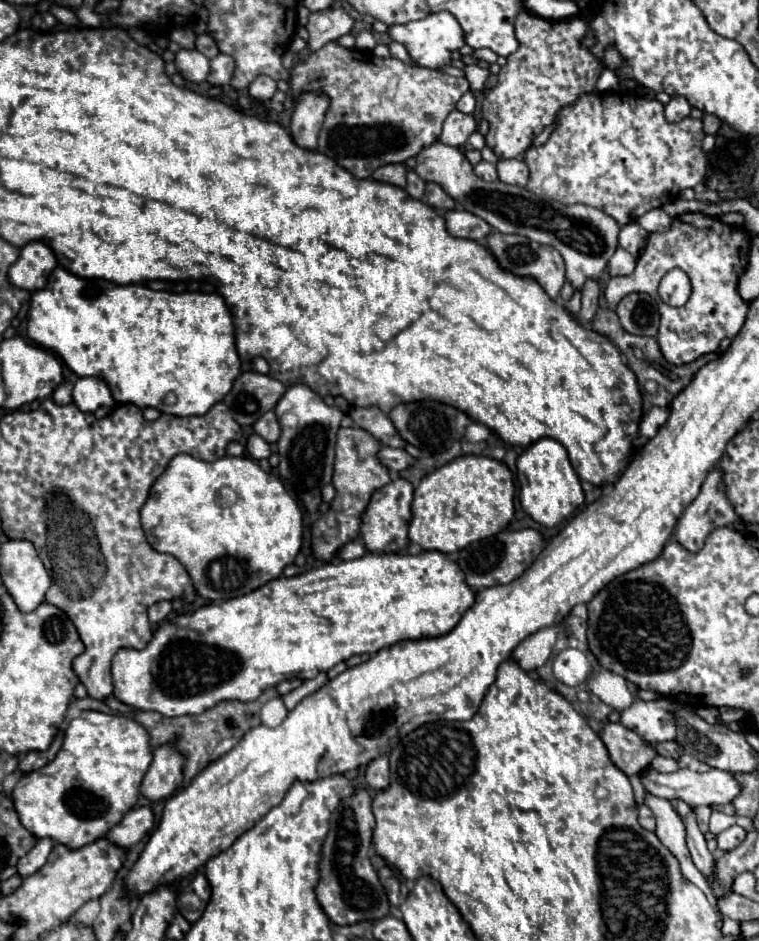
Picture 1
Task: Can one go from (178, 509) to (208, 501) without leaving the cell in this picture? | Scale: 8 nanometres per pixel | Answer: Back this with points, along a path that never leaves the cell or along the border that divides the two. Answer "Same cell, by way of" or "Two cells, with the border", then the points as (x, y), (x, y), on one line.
Same cell, by way of (188, 503)

